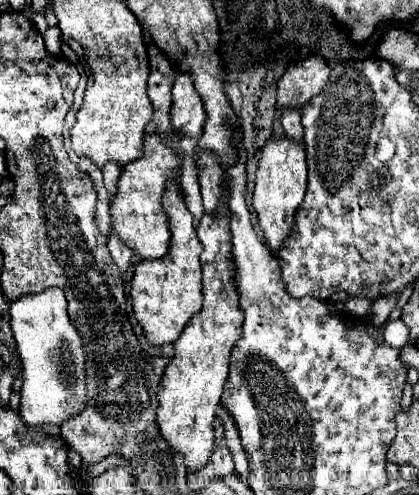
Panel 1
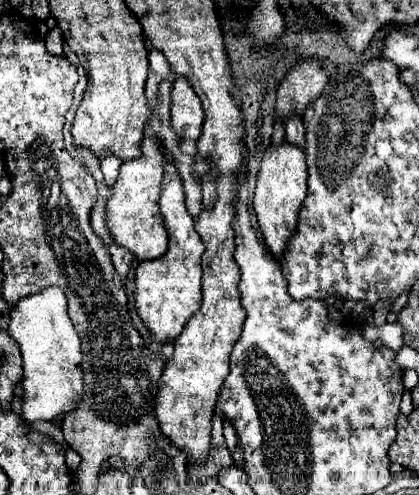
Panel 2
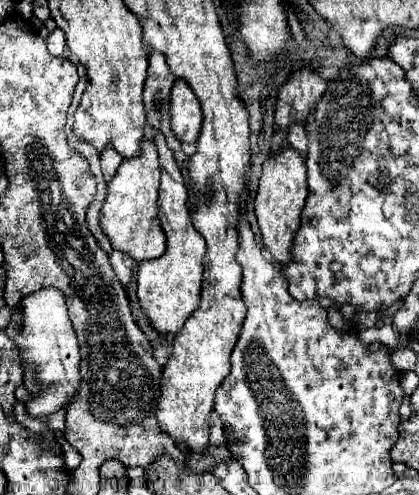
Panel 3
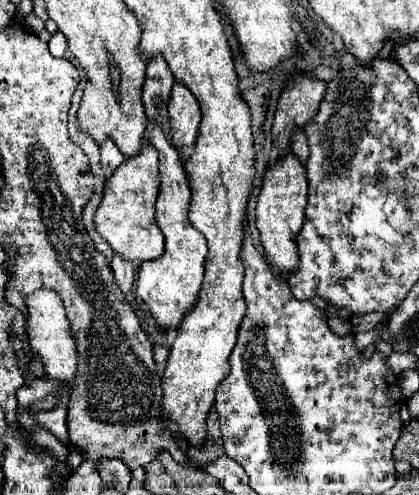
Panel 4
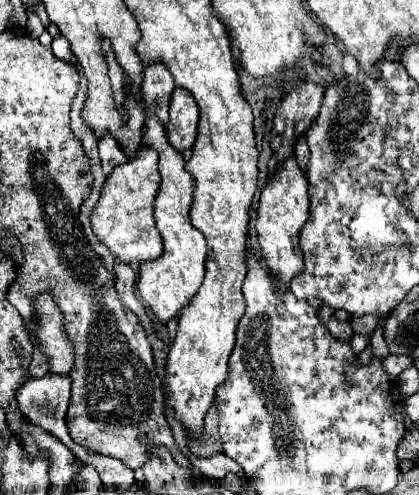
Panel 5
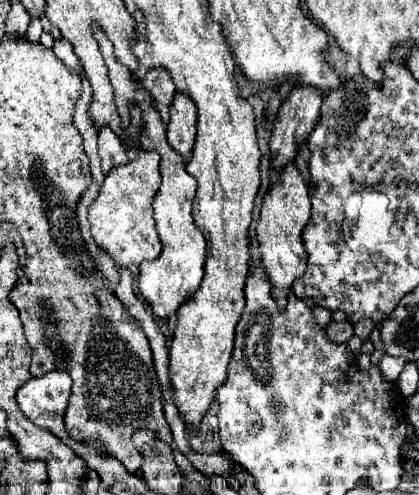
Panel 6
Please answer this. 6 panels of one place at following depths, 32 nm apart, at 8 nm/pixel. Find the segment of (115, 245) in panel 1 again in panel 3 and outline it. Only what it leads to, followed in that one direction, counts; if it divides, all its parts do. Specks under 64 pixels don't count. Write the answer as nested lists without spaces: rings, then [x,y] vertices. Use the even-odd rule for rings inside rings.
[[[114,250],[112,256],[110,256],[110,262],[112,262],[112,268],[114,268],[114,272],[116,272],[122,288],[128,290],[128,286],[130,286],[130,282],[132,282],[132,266],[134,266],[132,258],[128,258],[128,256],[124,256],[122,252],[116,252],[116,250]]]

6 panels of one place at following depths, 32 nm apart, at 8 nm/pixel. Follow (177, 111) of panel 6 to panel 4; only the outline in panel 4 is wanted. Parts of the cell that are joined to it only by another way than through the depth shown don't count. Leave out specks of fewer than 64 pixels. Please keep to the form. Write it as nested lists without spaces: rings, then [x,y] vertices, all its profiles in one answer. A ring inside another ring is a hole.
[[[174,84],[168,112],[170,112],[170,142],[176,148],[192,146],[198,136],[200,106],[186,86]]]

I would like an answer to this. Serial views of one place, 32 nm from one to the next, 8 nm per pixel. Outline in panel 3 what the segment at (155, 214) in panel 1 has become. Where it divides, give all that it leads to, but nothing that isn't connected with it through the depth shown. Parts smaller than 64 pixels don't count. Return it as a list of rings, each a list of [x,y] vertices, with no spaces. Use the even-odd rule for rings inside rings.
[[[152,140],[142,142],[142,154],[128,158],[120,164],[112,182],[108,182],[108,194],[100,210],[100,228],[110,240],[114,250],[120,250],[132,260],[154,260],[166,250],[166,236],[158,222],[158,186],[160,186],[160,166],[158,150]]]

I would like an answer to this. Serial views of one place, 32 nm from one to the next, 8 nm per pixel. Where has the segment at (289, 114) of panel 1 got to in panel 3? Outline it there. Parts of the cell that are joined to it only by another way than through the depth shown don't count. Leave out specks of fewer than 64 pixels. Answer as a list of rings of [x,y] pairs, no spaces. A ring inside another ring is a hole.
[[[292,124],[292,126],[290,126],[288,142],[290,142],[290,146],[292,146],[296,152],[300,152],[302,158],[306,158],[308,148],[306,148],[306,134],[304,134],[304,126],[302,126],[302,124]]]

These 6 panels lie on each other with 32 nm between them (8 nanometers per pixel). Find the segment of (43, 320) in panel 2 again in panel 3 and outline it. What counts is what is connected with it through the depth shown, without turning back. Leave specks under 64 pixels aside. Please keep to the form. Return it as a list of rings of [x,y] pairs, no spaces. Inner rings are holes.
[[[56,288],[38,290],[22,300],[22,330],[16,326],[16,318],[12,322],[12,338],[20,344],[26,360],[24,370],[24,386],[34,392],[38,384],[42,384],[42,392],[26,404],[26,410],[30,416],[38,418],[42,414],[52,414],[58,408],[66,406],[70,398],[78,390],[80,382],[80,352],[78,352],[78,340],[72,328],[72,322],[66,312],[64,296]]]

